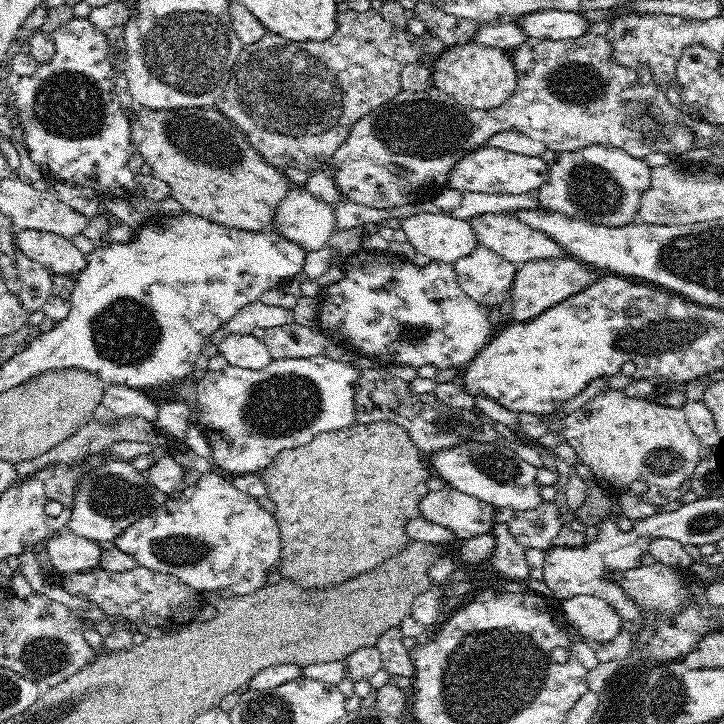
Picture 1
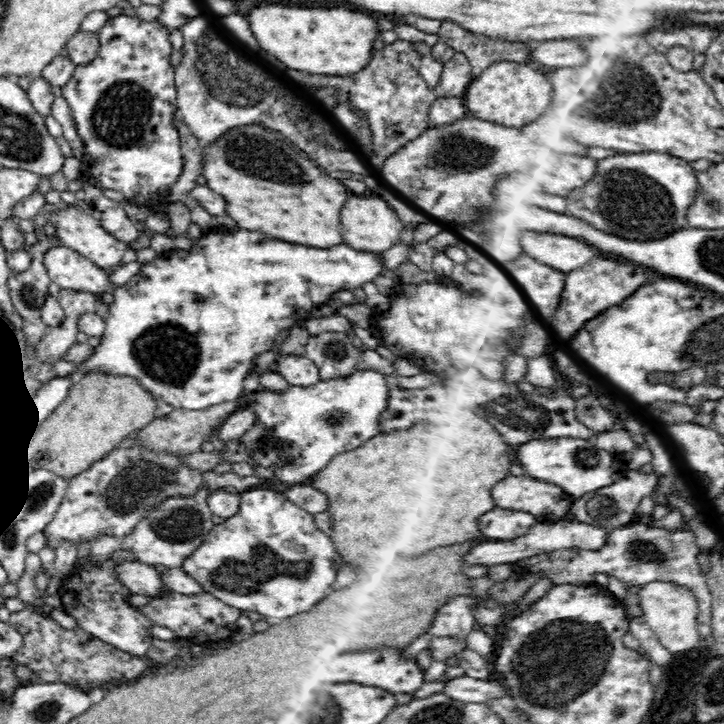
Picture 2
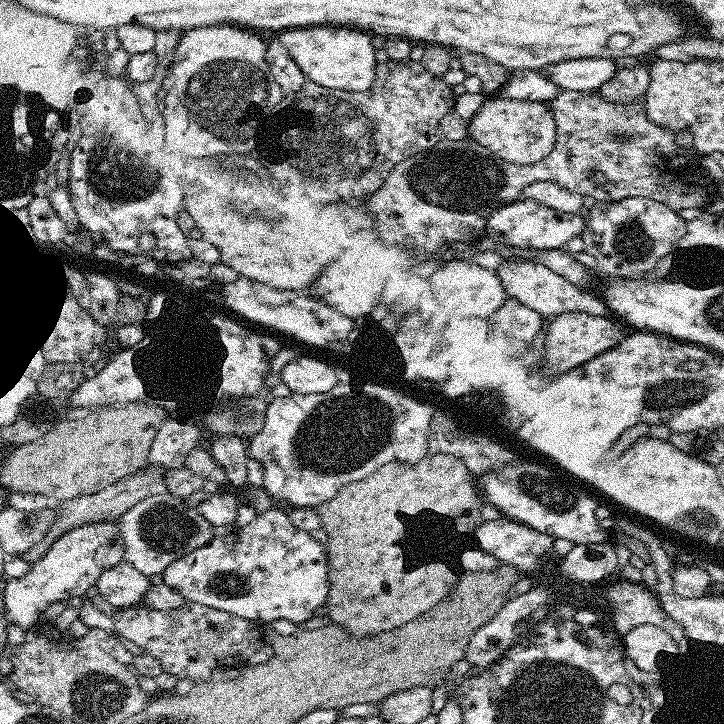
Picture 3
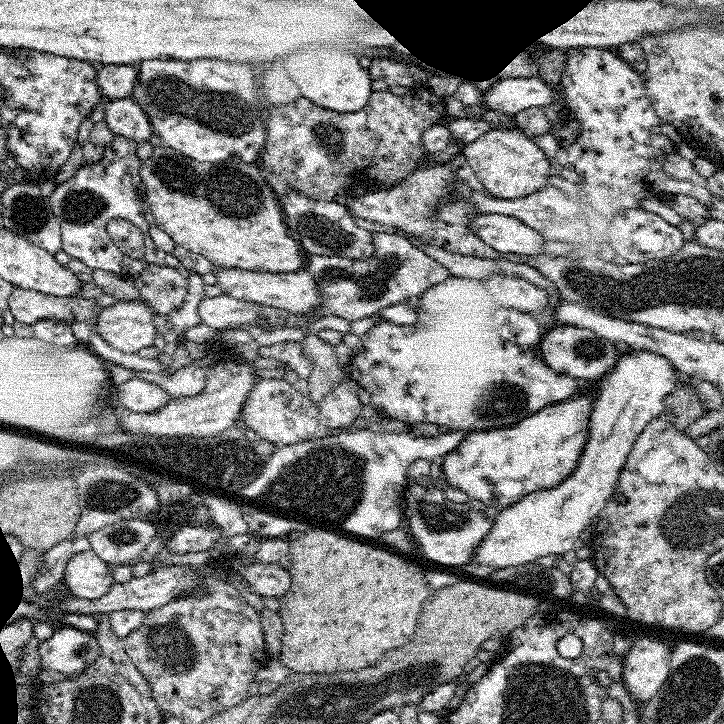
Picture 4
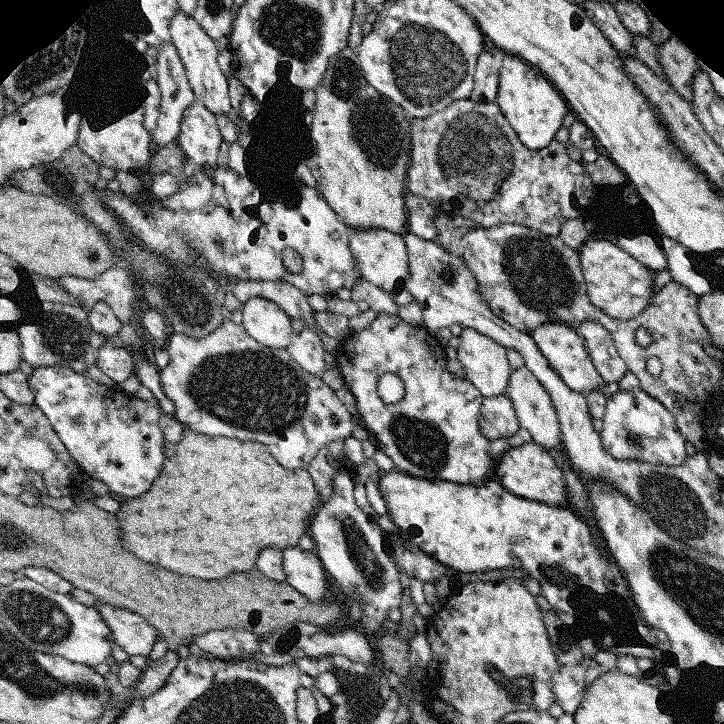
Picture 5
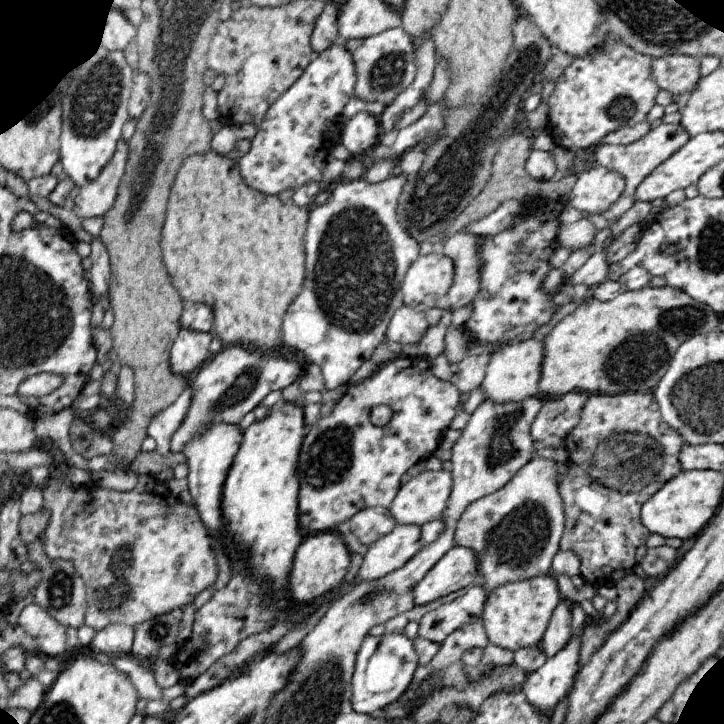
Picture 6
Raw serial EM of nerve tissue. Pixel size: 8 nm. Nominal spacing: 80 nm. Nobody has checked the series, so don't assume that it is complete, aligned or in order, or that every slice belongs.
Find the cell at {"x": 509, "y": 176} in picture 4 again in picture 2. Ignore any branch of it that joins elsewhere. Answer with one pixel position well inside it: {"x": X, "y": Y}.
{"x": 508, "y": 93}

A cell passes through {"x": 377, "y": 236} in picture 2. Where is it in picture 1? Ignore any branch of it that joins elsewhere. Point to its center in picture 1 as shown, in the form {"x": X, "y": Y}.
{"x": 311, "y": 222}

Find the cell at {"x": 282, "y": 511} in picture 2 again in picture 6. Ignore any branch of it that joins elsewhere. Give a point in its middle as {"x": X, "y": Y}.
{"x": 289, "y": 149}

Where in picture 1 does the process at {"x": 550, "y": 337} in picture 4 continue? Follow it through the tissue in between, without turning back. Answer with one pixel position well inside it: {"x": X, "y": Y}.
{"x": 544, "y": 283}

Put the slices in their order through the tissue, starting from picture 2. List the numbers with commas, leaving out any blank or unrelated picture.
2, 1, 3, 5, 6, 4

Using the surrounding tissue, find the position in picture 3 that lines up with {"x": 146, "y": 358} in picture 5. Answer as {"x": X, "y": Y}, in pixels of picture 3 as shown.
{"x": 235, "y": 486}

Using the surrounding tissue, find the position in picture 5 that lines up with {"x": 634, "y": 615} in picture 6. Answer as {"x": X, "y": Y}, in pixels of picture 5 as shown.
{"x": 629, "y": 170}

